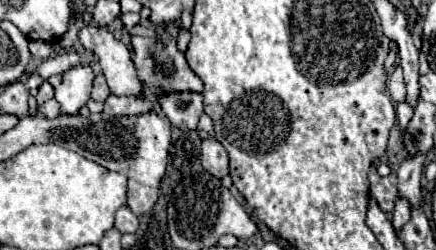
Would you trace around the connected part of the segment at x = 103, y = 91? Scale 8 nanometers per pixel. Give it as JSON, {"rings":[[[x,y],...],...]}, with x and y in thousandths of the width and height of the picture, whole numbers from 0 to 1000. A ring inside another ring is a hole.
{"rings":[[[227,292],[227,300],[218,308],[218,324],[213,324],[213,372],[209,372],[209,388],[213,388],[218,404],[241,404],[250,380],[255,380],[255,364],[250,364],[250,348],[245,348],[245,324],[241,324],[241,308]]]}

